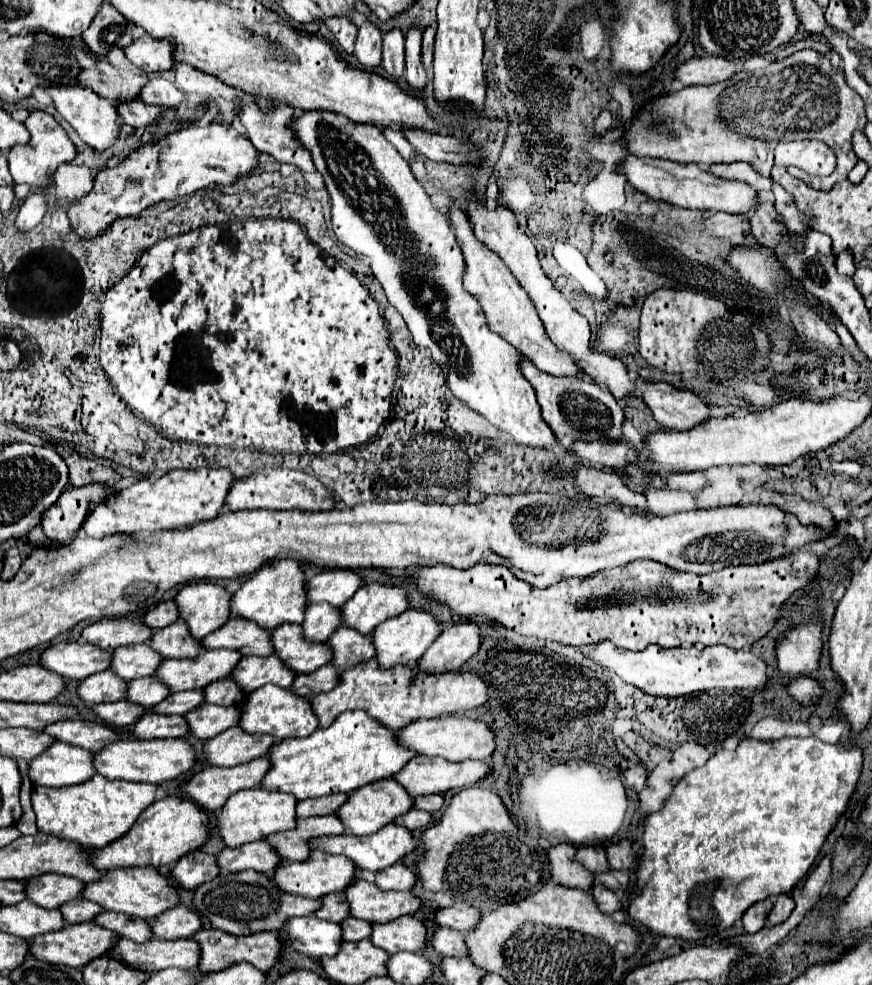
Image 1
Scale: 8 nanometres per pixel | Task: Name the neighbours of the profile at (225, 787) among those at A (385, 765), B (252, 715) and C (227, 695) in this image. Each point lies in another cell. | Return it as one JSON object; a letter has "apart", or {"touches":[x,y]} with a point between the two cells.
{"A":{"touches":[266,770]},"B":"apart","C":"apart"}

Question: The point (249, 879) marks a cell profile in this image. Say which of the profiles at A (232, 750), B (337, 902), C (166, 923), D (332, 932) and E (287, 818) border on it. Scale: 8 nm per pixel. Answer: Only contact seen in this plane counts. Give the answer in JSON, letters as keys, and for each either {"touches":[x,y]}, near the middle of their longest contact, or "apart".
{"A":"apart","B":{"touches":[318,908]},"C":{"touches":[199,914]},"D":{"touches":[295,916]},"E":"apart"}

